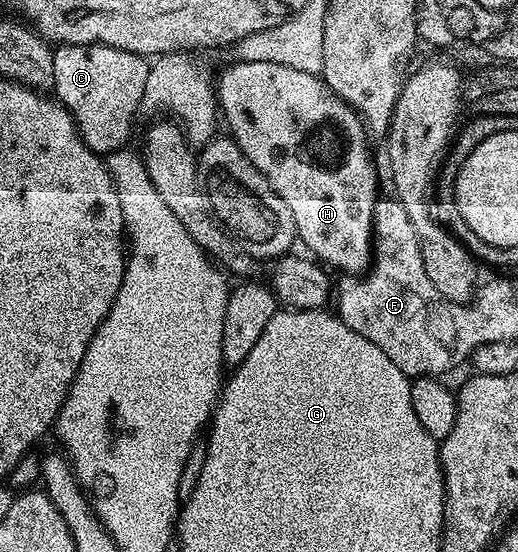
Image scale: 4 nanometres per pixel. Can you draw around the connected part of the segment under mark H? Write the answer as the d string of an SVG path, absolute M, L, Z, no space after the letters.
M236 61L227 66L227 69L219 75L218 81L216 77L216 101L220 106L224 125L226 121L227 127L230 128L229 136L240 147L240 151L244 151L244 155L248 155L248 159L256 167L256 171L260 171L264 175L264 179L268 179L272 191L276 191L276 195L280 195L280 199L284 199L288 211L292 211L297 240L301 244L303 241L311 249L309 252L323 266L329 267L331 270L343 269L341 272L346 275L365 274L372 264L374 208L378 206L380 194L378 194L378 169L374 166L373 159L370 158L370 147L366 143L368 134L362 126L362 118L350 106L344 104L319 75L308 75L308 71L296 71L296 67L288 67L281 61Z

